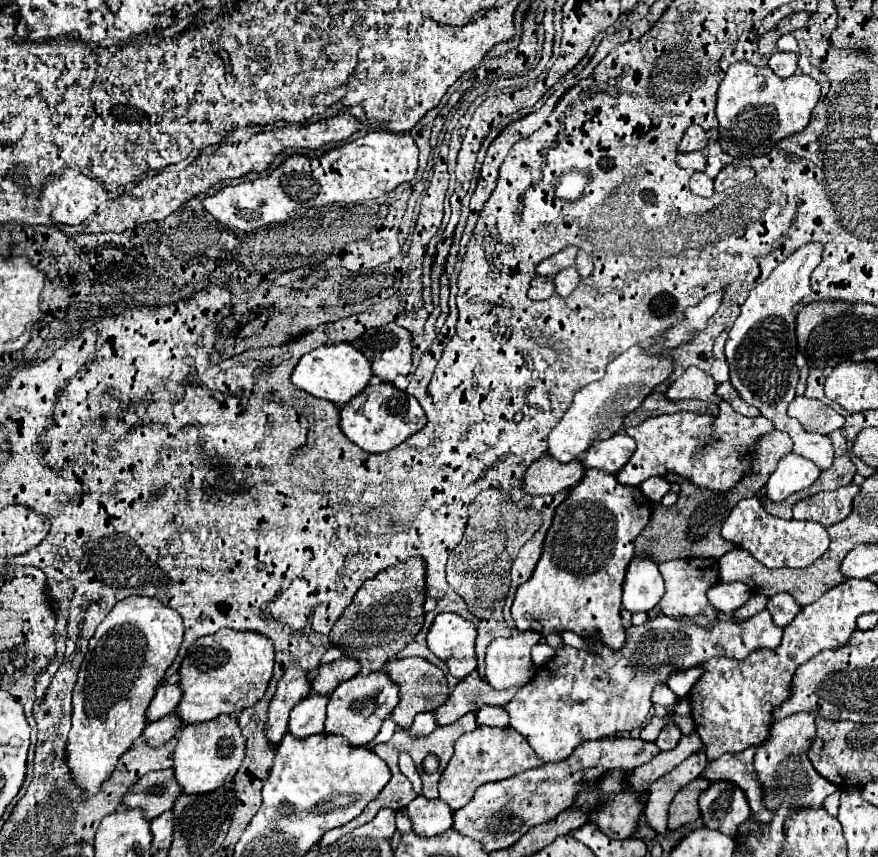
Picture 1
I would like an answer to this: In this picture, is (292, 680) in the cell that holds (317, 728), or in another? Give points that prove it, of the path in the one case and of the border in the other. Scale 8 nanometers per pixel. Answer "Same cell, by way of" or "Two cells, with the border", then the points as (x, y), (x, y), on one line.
Two cells, with the border (288, 733), (288, 723), (291, 710), (293, 710), (293, 708), (297, 704), (299, 704), (301, 700), (303, 700), (303, 698), (306, 698), (312, 692)

